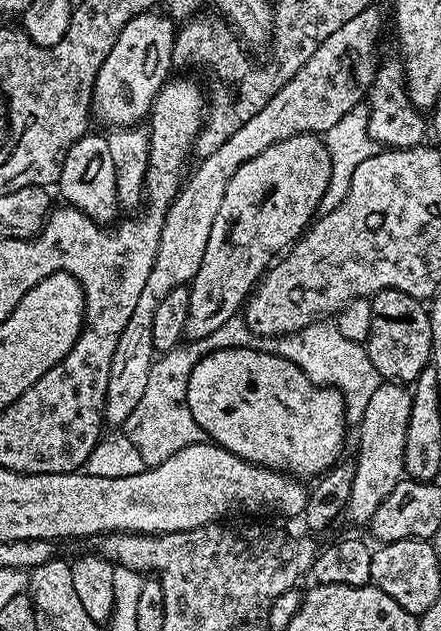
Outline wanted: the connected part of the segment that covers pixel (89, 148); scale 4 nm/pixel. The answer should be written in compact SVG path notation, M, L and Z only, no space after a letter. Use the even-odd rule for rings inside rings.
M85 134L80 140L73 142L70 150L64 155L64 163L60 165L58 189L60 188L61 194L64 195L65 205L77 208L95 224L108 226L108 223L111 225L117 219L116 212L121 211L116 197L114 158L110 158L107 135L92 135Z

